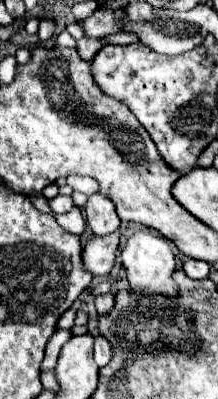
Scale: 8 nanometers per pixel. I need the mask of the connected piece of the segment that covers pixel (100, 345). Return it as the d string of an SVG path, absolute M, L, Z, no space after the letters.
M97 336L95 338L95 362L99 368L103 368L109 360L111 360L111 344L103 336Z

